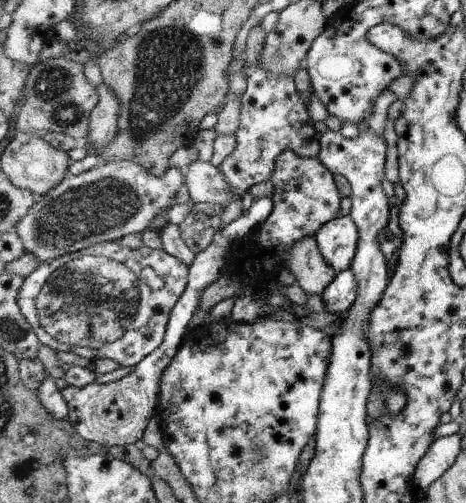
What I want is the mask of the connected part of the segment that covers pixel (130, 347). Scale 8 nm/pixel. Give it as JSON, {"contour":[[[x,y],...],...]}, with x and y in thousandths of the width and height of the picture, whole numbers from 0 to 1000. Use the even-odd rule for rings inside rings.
{"contour":[[[255,481],[208,483],[167,503],[90,523],[71,543],[52,553],[43,569],[36,604],[69,650],[88,684],[112,696],[144,692],[172,710],[202,720],[210,712],[240,714],[258,730],[288,730],[318,712],[348,686],[361,654],[365,618],[378,610],[403,569],[406,531],[382,513],[352,503],[350,495],[305,489],[296,495],[262,491]],[[309,531],[324,531],[352,561],[348,575],[326,579],[300,551]]]}

